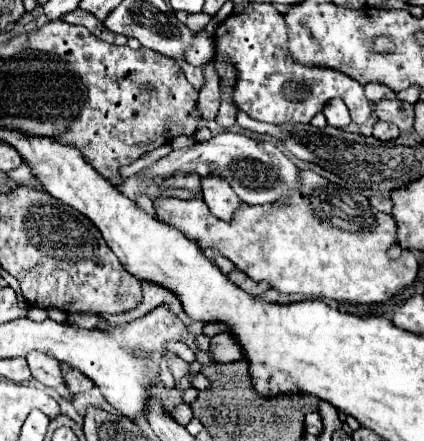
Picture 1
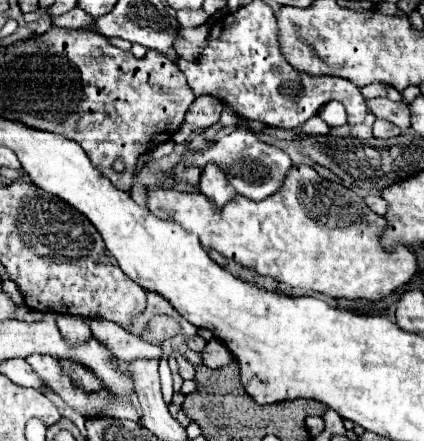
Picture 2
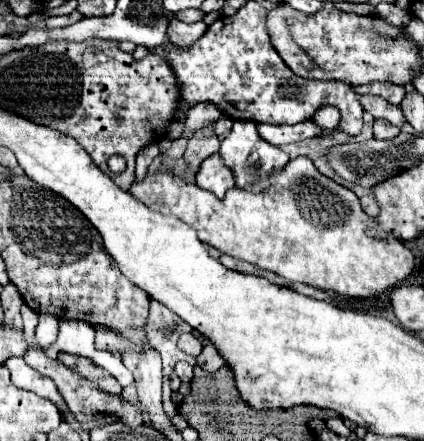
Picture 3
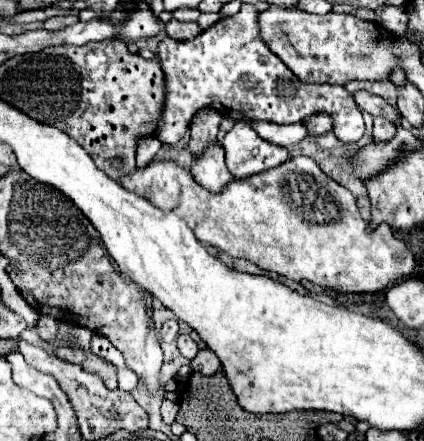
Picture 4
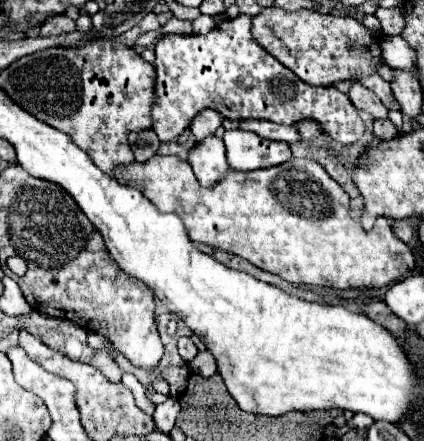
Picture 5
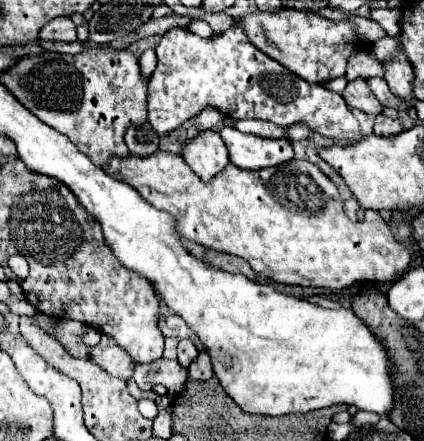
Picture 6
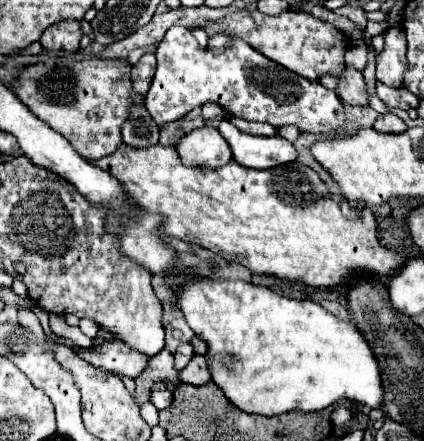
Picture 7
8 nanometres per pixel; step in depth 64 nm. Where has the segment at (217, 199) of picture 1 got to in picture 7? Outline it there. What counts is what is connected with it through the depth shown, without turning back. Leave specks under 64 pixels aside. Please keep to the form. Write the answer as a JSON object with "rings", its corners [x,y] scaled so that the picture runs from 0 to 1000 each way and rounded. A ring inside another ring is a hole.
{"rings":[[[495,281],[462,290],[443,308],[434,308],[420,322],[415,340],[439,376],[476,385],[509,385],[547,363],[547,345],[533,317]]]}

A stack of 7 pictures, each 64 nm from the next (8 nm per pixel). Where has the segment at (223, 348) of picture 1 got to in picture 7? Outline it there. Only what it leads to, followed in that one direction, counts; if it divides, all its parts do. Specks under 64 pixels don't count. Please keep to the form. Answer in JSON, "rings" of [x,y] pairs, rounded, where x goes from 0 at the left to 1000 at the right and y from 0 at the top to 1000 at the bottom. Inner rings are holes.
{"rings":[[[462,803],[434,839],[425,839],[425,866],[439,871],[486,871],[495,862],[495,839],[486,825],[486,812],[476,803]]]}

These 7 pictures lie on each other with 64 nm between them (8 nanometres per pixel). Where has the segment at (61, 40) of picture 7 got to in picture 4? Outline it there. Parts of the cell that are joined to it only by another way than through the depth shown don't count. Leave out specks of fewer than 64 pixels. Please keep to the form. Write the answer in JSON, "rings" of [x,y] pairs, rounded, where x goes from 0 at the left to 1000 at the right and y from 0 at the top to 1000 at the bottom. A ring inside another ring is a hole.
{"rings":[[[160,32],[160,36],[127,36],[127,41],[113,41],[113,45],[104,50],[104,63],[108,63],[108,68],[142,68],[142,63],[170,59],[179,45],[184,45],[184,36],[179,36],[179,32]]]}

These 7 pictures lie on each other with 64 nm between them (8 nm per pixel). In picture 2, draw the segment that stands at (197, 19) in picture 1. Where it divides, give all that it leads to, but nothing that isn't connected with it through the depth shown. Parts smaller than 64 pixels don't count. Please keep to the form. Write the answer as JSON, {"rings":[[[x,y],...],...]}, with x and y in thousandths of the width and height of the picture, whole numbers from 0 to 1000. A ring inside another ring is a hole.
{"rings":[[[429,23],[429,27],[415,32],[415,41],[425,45],[425,54],[429,54],[434,63],[462,63],[462,59],[486,54],[495,36],[491,36],[486,27],[476,27],[476,23],[453,23],[453,27]]]}

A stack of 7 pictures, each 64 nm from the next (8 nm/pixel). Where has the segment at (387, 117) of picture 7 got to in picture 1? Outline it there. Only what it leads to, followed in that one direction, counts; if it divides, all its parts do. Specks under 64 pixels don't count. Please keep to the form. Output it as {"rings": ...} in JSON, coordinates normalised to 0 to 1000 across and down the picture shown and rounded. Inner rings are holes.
{"rings":[[[887,277],[882,281],[882,313],[892,317],[929,317],[934,308],[943,304],[943,295],[929,286],[929,281],[915,281],[915,277]]]}

